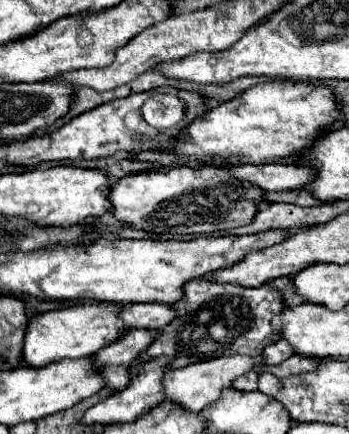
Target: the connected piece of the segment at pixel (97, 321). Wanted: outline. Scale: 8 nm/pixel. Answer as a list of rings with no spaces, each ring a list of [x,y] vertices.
[[[86,301],[58,311],[46,311],[30,317],[26,339],[24,339],[24,359],[30,367],[44,367],[60,359],[80,359],[98,353],[110,341],[118,341],[128,329],[120,319],[120,305]]]

